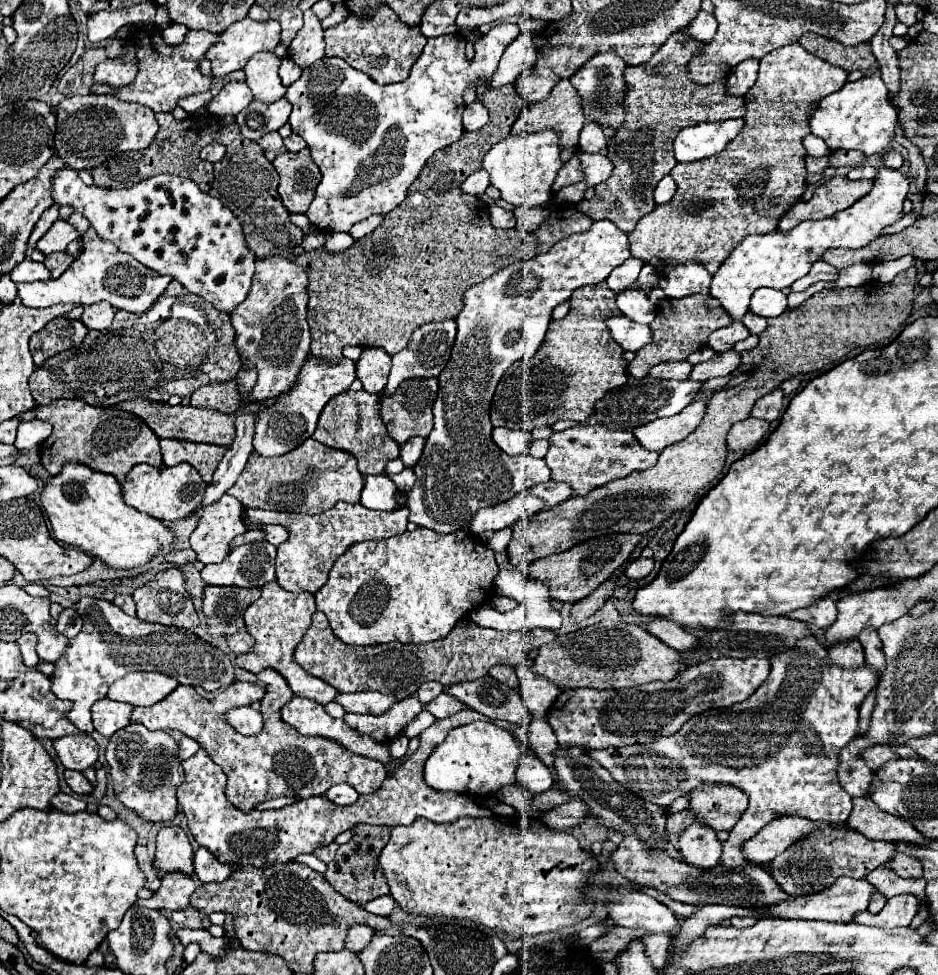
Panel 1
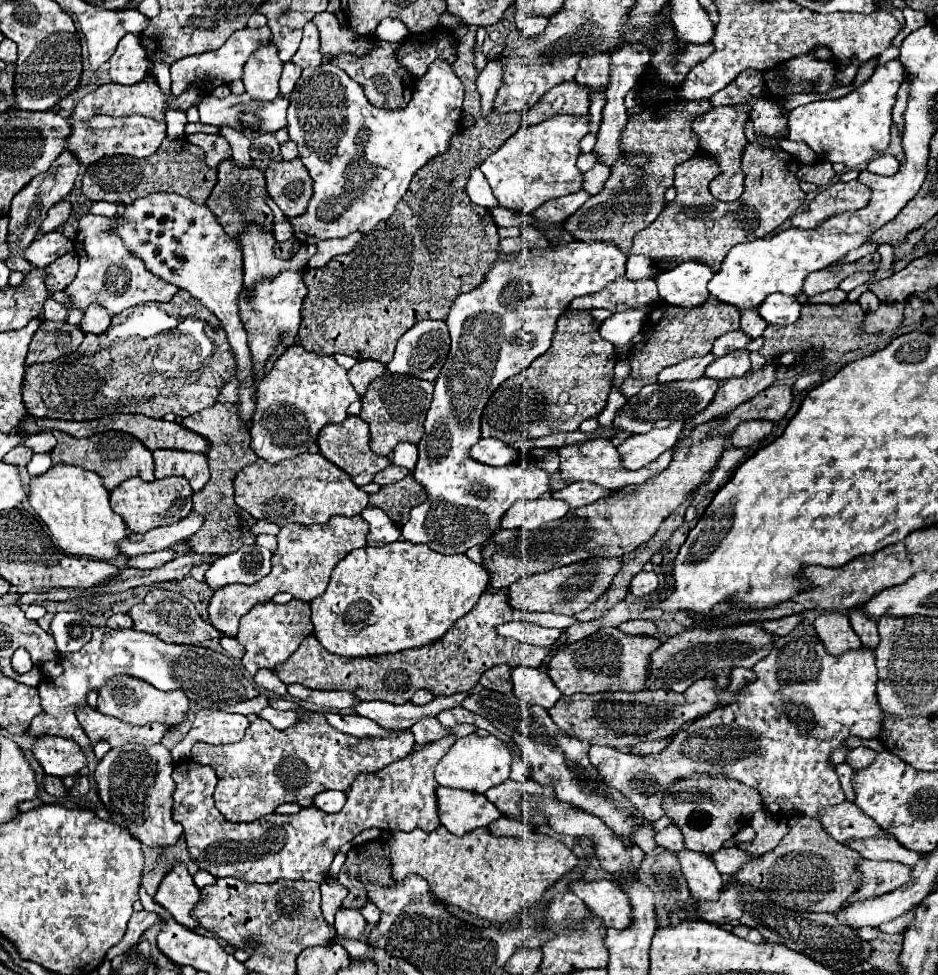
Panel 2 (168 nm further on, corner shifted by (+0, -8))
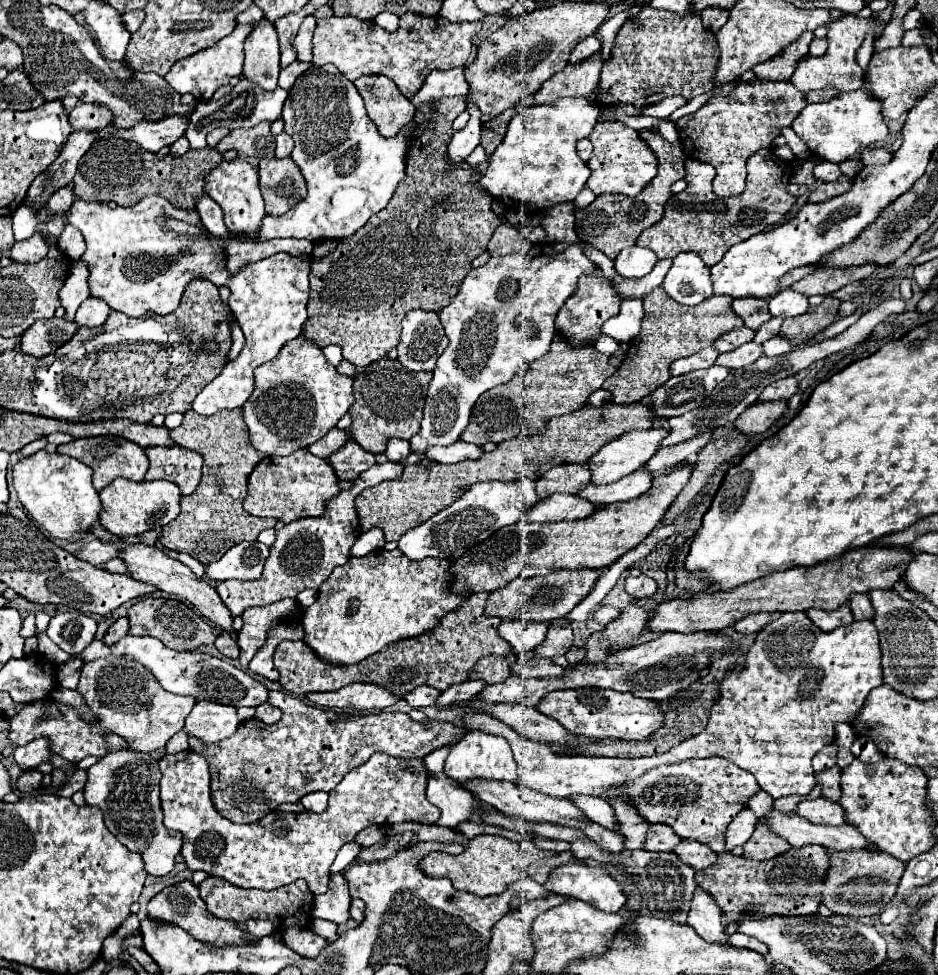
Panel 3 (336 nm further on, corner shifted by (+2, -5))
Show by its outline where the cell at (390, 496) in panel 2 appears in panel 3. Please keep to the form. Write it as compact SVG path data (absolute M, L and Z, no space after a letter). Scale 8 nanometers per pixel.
M605 402L601 408L587 404L579 412L551 418L547 422L547 430L539 434L519 434L513 440L501 442L493 452L483 454L477 460L459 462L455 466L439 466L439 464L407 466L399 478L371 486L355 498L361 532L377 526L383 530L387 542L391 540L397 542L407 530L427 522L431 516L451 506L471 484L487 480L501 480L501 482L511 482L521 478L539 480L553 466L585 464L591 458L591 454L595 454L611 438L617 438L619 434L625 434L629 430L653 428L655 414L651 412L653 410L647 402L635 402L635 404Z

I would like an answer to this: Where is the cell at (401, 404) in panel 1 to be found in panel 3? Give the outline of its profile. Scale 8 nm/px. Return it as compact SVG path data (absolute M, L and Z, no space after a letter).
M379 358L377 362L365 366L353 382L355 404L349 408L353 418L353 424L347 430L349 438L353 438L363 450L371 454L383 454L387 440L391 438L413 438L413 434L419 432L431 376L431 372L411 372L397 360L389 358Z

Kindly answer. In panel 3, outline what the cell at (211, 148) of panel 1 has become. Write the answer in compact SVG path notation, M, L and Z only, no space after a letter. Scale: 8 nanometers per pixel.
M259 122L249 130L233 130L219 142L217 150L237 150L239 154L259 158L275 156L275 136L271 134L271 122Z

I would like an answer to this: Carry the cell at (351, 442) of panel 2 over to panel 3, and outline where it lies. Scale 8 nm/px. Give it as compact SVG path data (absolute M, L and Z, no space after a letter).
M347 440L347 446L339 450L339 454L331 454L329 464L333 466L339 480L353 482L361 472L371 468L375 464L375 456L371 452L365 452L355 440Z

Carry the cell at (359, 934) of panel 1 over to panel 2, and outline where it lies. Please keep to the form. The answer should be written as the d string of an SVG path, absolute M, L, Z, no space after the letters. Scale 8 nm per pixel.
M339 909L335 915L335 929L341 939L359 939L365 931L367 921L359 911L353 909Z

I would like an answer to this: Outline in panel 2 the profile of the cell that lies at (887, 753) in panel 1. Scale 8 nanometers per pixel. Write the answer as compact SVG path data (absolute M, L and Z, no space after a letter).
M857 747L857 749L853 749L849 755L847 755L847 763L853 767L853 769L865 769L865 767L869 767L873 761L875 761L875 757L877 757L877 753L873 751L873 749L869 749L869 747Z

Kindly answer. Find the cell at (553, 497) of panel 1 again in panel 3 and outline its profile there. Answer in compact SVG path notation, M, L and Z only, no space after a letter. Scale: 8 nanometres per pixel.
M639 468L611 484L603 484L603 486L587 484L587 488L583 492L579 492L579 496L587 498L593 504L627 502L627 500L633 500L633 498L639 498L641 494L645 494L651 488L651 484L653 484L653 474L645 468Z

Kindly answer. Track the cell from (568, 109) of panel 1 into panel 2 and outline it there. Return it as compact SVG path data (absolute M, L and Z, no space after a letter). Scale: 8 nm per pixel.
M575 81L561 83L551 91L547 91L539 99L539 103L535 103L529 109L525 123L537 125L539 121L545 121L549 117L563 115L563 113L575 115L575 117L583 117L589 113L589 93L585 93L585 89L581 89Z

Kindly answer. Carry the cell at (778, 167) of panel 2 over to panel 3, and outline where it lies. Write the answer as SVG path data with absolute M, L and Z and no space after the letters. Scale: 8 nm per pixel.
M763 148L747 160L747 188L739 196L719 198L713 194L713 166L687 160L685 170L687 188L669 198L663 218L655 226L647 228L637 242L639 246L651 248L659 258L675 258L679 252L697 252L707 266L713 266L733 244L769 230L769 226L777 226L797 200L787 192L787 184L793 174L791 164L777 160L771 148Z

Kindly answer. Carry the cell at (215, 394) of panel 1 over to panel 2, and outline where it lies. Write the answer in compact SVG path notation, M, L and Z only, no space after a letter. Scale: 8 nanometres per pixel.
M217 403L211 405L207 409L201 409L189 417L183 419L183 425L195 433L201 433L203 437L209 439L211 449L207 451L209 457L209 467L211 467L211 479L205 485L205 489L197 491L193 495L193 511L197 513L205 513L207 521L205 525L191 537L189 547L195 553L215 553L215 555L227 555L233 553L237 549L241 549L243 545L251 545L255 543L255 537L251 535L251 525L255 523L253 517L249 517L249 513L245 513L239 505L235 505L233 501L233 479L235 475L241 471L241 467L251 465L257 455L251 451L249 447L249 431L241 429L239 425L239 417L237 417L237 405L233 403Z

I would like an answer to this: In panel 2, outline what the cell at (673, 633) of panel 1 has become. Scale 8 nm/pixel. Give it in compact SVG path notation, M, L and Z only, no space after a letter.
M643 619L641 621L627 621L627 623L621 623L619 629L627 635L647 635L647 637L661 639L661 633L653 621L643 621Z

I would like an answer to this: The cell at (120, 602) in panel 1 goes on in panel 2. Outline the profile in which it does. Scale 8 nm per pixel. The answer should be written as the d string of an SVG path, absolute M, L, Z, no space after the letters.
M115 613L115 615L111 615L107 619L107 625L115 627L115 629L119 629L119 627L131 627L131 615L129 613Z

